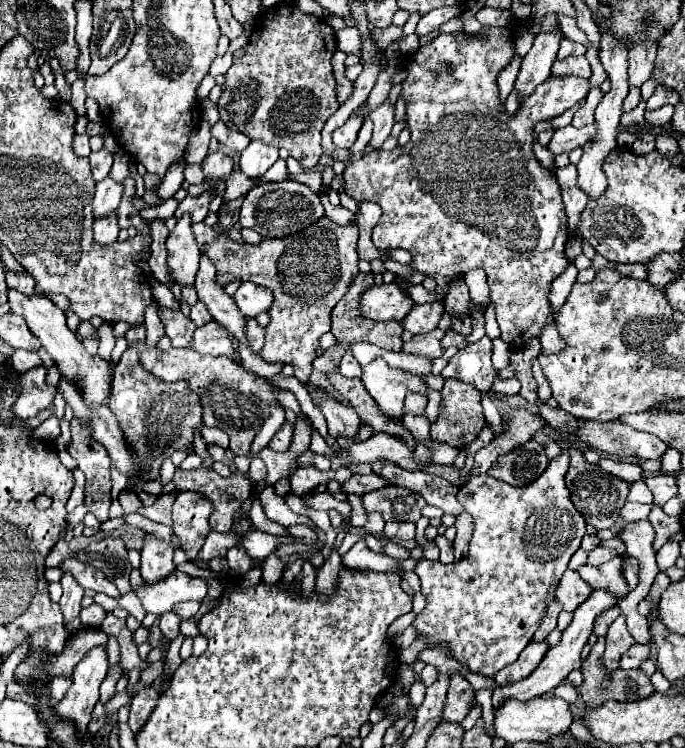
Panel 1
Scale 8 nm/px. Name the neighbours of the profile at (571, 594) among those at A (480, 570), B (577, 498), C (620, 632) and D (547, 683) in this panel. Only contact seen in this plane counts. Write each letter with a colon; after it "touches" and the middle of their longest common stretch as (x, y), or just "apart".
A: touches (558, 583)
B: apart
C: apart
D: touches (583, 602)

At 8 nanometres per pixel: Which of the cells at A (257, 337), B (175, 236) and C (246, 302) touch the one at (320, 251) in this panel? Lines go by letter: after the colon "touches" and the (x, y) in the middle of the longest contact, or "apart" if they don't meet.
A: touches (264, 340)
B: touches (195, 239)
C: touches (264, 286)

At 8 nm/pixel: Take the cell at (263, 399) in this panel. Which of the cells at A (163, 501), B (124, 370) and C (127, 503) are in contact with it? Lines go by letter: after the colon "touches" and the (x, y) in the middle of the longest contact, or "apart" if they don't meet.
A: apart
B: touches (171, 382)
C: apart

